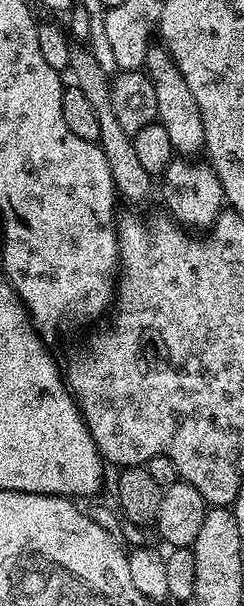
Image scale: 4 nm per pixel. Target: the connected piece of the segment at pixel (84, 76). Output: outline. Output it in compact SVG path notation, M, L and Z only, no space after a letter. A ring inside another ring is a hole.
M75 46L71 50L71 67L69 76L72 76L74 87L80 88L85 93L85 98L93 106L93 114L97 114L97 126L101 129L98 138L99 149L105 154L105 162L109 162L111 177L115 183L116 193L123 196L131 204L143 204L151 196L153 177L141 167L137 159L135 141L125 130L121 130L121 122L117 122L117 114L113 114L111 101L111 80L105 69L99 65L99 60L91 52L86 52L86 47Z

